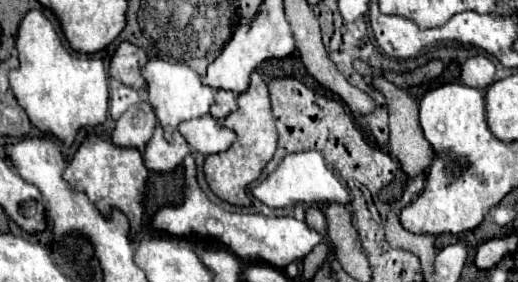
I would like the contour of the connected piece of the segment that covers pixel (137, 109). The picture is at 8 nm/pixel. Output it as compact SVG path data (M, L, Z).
M141 101L129 107L129 111L121 115L121 119L117 119L111 139L117 147L133 147L137 151L143 151L145 143L153 135L155 125L157 117L153 115L153 107L147 101Z

